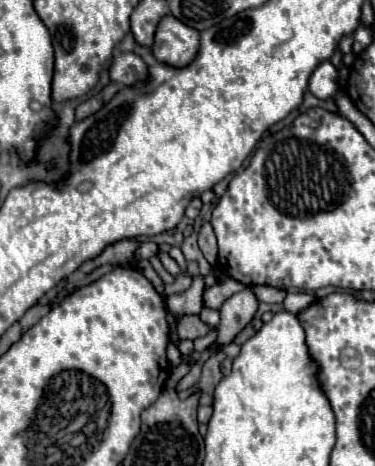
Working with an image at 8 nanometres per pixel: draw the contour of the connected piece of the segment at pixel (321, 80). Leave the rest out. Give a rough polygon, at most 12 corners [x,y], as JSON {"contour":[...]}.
{"contour":[[322,61],[308,81],[318,99],[334,97],[338,71]]}

